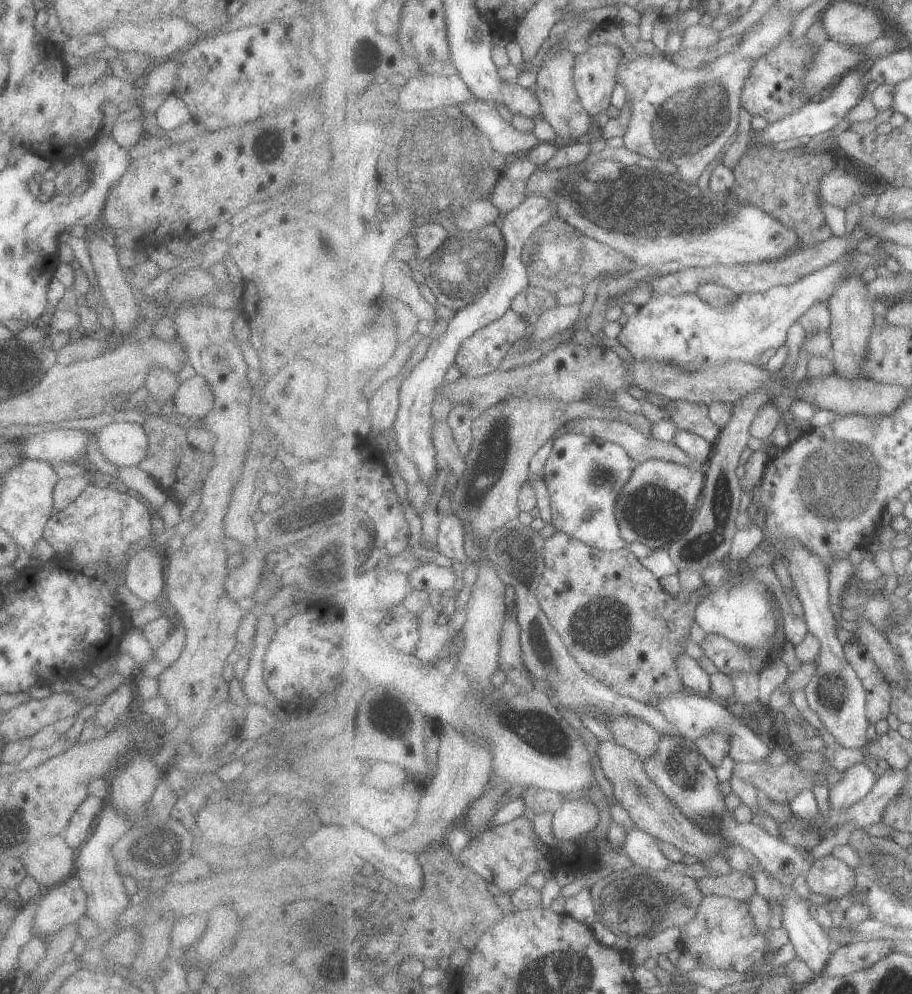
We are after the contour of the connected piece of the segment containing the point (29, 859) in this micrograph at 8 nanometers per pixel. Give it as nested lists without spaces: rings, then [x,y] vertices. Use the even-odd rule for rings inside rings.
[[[64,834],[43,836],[36,844],[28,845],[21,861],[28,876],[34,878],[36,882],[40,882],[43,887],[54,886],[54,884],[60,884],[62,880],[66,880],[72,874],[72,870],[74,870],[74,850],[66,844]]]

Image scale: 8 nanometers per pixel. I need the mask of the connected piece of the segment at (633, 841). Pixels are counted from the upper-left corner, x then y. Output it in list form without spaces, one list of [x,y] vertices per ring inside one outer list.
[[[635,826],[629,833],[626,854],[635,866],[664,872],[672,862],[660,848],[660,842],[664,840]]]

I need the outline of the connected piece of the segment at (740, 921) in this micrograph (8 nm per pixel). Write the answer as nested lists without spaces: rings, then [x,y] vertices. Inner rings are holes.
[[[706,895],[692,920],[681,928],[684,941],[683,949],[687,950],[698,961],[702,960],[706,968],[716,968],[740,972],[741,977],[752,973],[759,961],[766,954],[767,932],[758,930],[759,922],[754,921],[754,910],[749,902],[739,901],[720,895]]]

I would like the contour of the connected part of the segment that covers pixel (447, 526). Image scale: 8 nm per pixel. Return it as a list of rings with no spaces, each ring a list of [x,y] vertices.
[[[440,513],[438,540],[440,541],[441,552],[447,555],[453,562],[464,562],[470,558],[466,550],[466,532],[455,513],[448,515]]]

